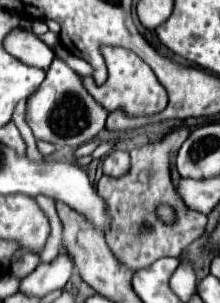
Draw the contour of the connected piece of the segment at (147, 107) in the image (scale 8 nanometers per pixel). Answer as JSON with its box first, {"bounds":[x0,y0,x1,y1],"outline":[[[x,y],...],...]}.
{"bounds":[84,46,166,118],"outline":[[[102,46],[102,56],[108,66],[108,80],[102,86],[96,86],[90,78],[84,78],[86,90],[94,96],[94,100],[98,100],[98,104],[108,108],[108,112],[122,110],[130,118],[152,116],[166,108],[166,90],[160,86],[154,72],[135,53],[120,46]]]}

